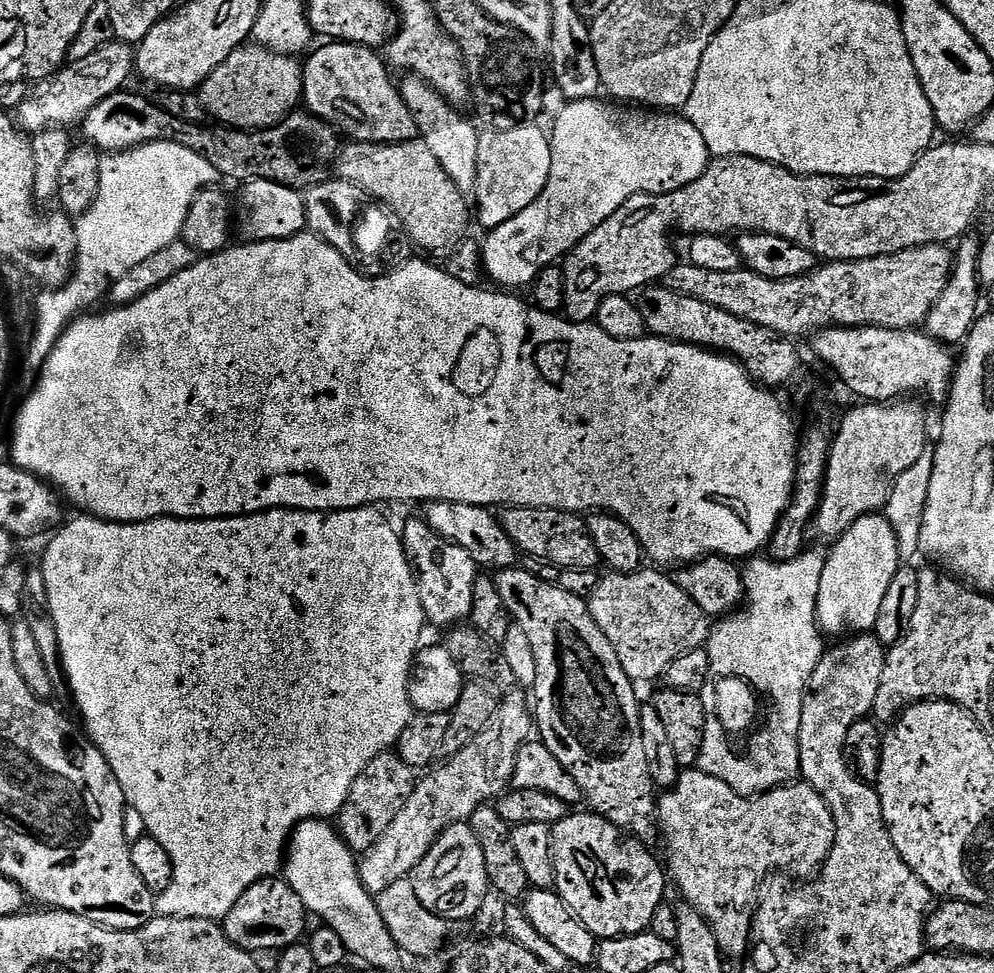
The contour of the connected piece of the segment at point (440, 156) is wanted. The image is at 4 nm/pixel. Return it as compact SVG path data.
M405 75L399 81L400 97L406 102L416 123L419 139L441 163L442 170L449 175L464 194L471 193L475 186L476 158L478 156L478 129L435 91L426 81L415 75Z

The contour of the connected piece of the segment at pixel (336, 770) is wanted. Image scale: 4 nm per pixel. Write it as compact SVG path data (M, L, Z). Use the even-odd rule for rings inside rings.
M372 506L351 508L341 512L299 512L297 508L272 508L269 512L253 512L247 516L221 516L219 520L179 520L173 516L159 516L153 520L133 524L109 524L106 520L97 520L95 516L80 514L77 515L77 520L70 521L49 542L48 549L44 552L44 565L40 568L41 574L44 575L44 596L48 599L46 616L56 631L58 664L64 667L68 688L76 699L76 708L84 719L85 730L88 731L87 739L96 745L96 749L111 765L116 781L124 791L125 801L130 805L131 811L133 808L140 815L140 820L144 823L143 831L158 841L172 860L172 879L168 882L168 888L155 897L156 916L223 921L224 917L230 914L234 902L242 898L247 888L260 880L275 877L281 871L282 859L285 857L292 829L297 828L304 820L335 817L348 797L350 786L354 786L354 778L362 774L362 770L371 760L376 756L385 755L397 743L399 736L414 717L414 709L408 699L408 679L417 649L422 644L420 635L423 634L424 628L426 629L426 621L422 605L418 602L412 567L403 550L401 533L396 528L392 529L376 512L379 511Z

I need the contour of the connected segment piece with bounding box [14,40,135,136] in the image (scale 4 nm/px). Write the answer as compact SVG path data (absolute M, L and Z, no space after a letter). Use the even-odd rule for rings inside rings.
M110 40L107 44L101 44L100 48L86 58L69 61L63 65L60 71L53 76L48 76L45 79L37 80L31 85L31 92L26 100L19 106L18 112L14 114L14 120L17 127L26 134L35 135L44 130L52 128L70 128L70 125L81 123L83 116L90 109L98 104L99 101L112 96L114 93L121 91L132 74L133 66L135 65L135 53L133 47L125 44L124 41Z

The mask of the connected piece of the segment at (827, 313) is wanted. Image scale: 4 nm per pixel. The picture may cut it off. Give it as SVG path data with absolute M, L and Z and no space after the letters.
M922 244L917 248L907 248L901 252L895 252L889 256L875 256L874 258L862 258L861 260L829 260L821 263L812 272L804 273L800 277L786 278L785 280L775 280L774 278L763 277L762 274L754 273L742 266L738 270L702 270L702 266L694 266L687 262L677 262L674 270L666 274L662 281L665 288L674 290L686 298L698 298L698 302L706 302L710 306L718 306L718 310L726 310L726 314L734 314L740 320L754 322L766 330L776 333L777 336L785 338L797 338L796 336L807 337L810 333L821 328L837 326L840 328L910 328L915 329L923 325L933 305L938 302L948 285L952 275L952 262L954 259L951 251L942 244Z

